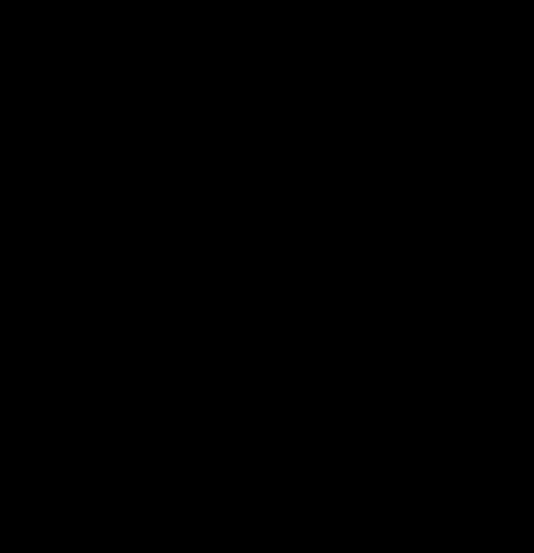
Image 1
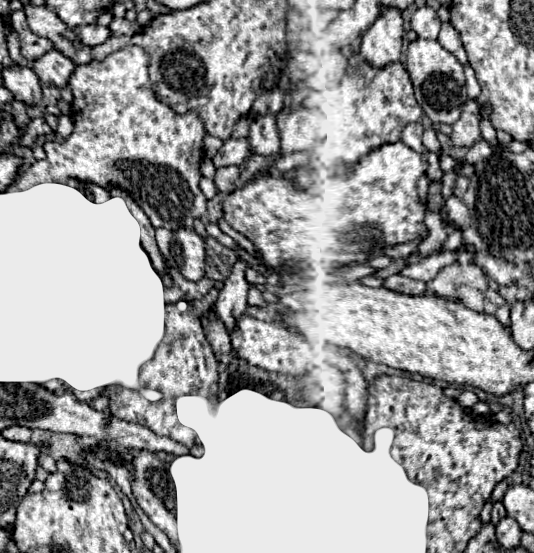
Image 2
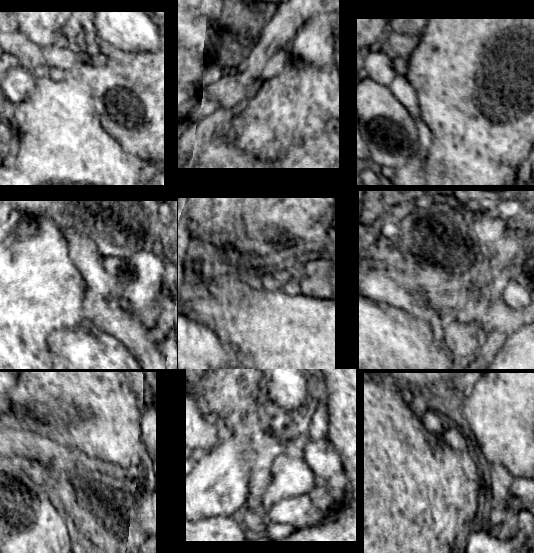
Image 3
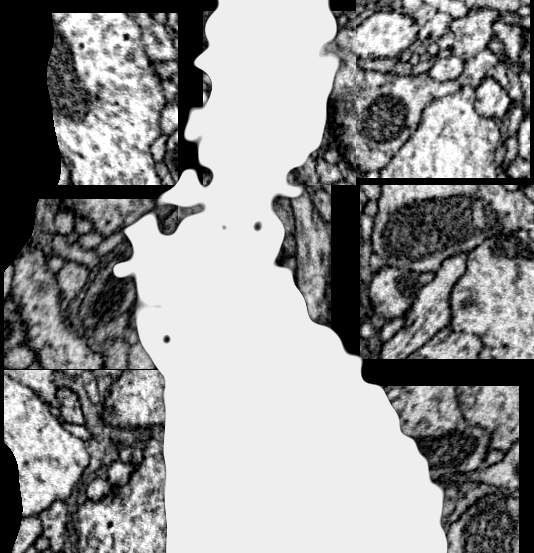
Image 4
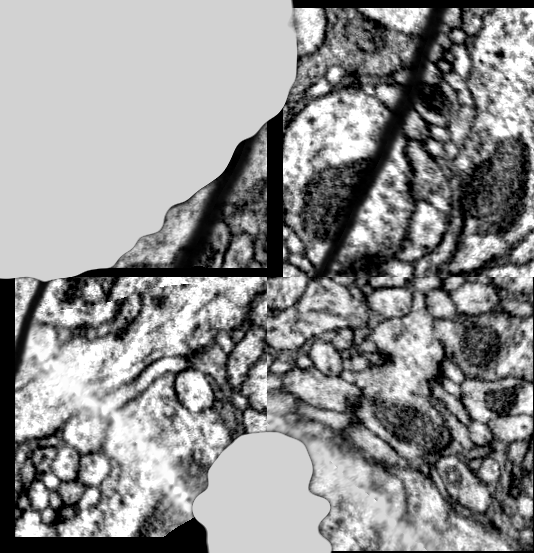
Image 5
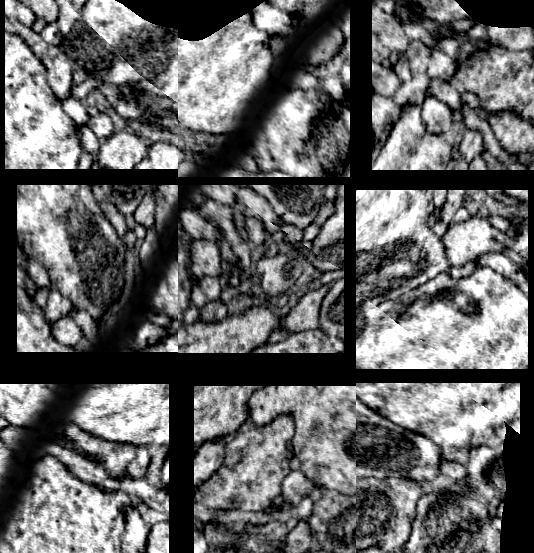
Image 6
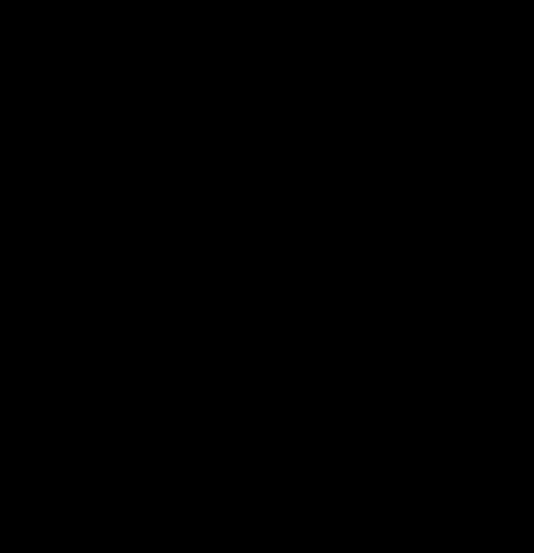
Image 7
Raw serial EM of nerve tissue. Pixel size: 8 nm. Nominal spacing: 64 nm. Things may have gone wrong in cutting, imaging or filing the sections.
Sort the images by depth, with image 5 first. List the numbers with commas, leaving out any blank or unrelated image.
5, 6, 4, 3, 2

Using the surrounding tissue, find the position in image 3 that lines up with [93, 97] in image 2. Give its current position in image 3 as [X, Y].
[44, 119]

